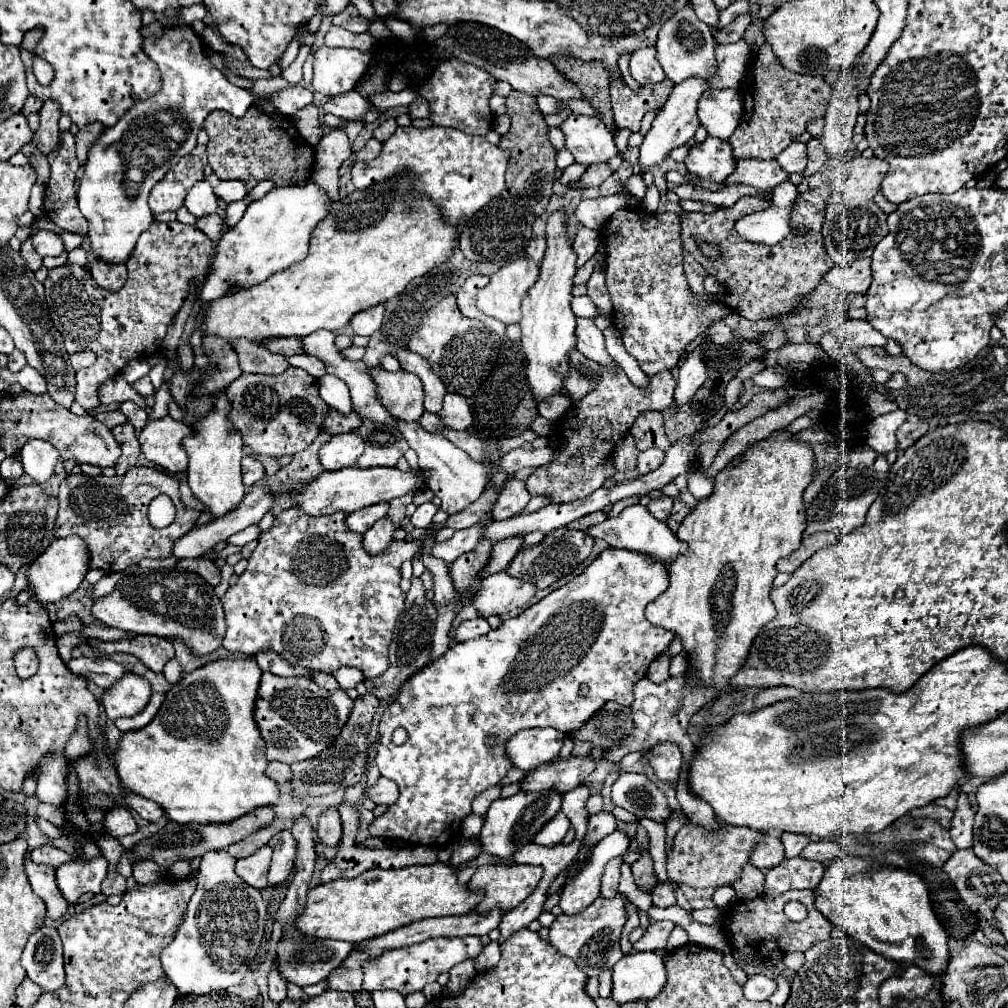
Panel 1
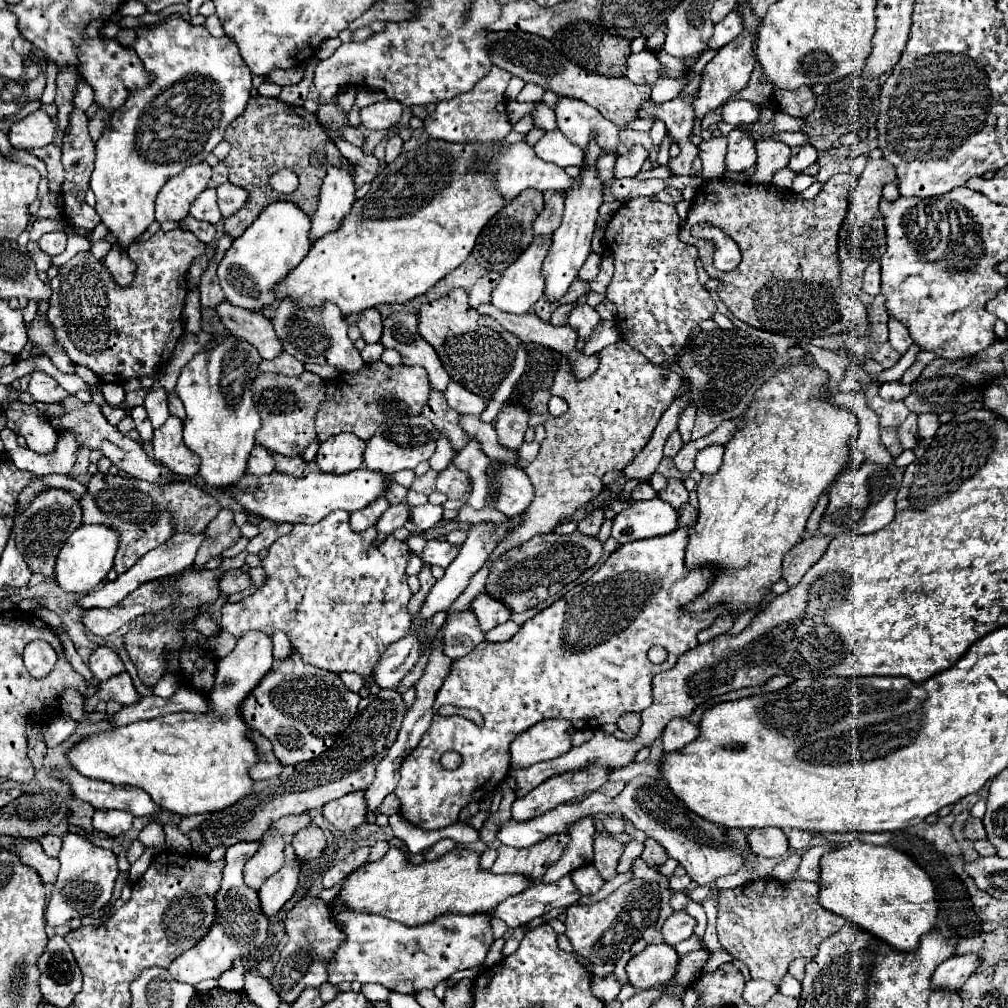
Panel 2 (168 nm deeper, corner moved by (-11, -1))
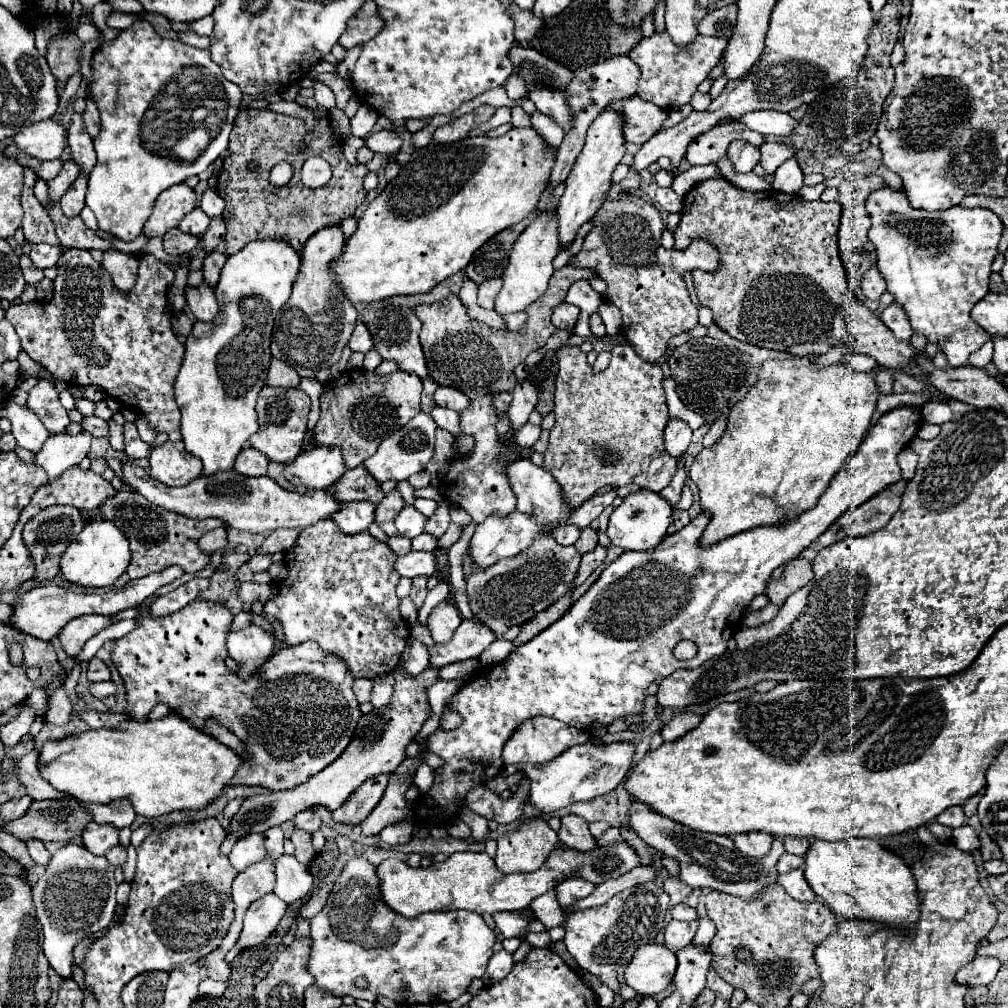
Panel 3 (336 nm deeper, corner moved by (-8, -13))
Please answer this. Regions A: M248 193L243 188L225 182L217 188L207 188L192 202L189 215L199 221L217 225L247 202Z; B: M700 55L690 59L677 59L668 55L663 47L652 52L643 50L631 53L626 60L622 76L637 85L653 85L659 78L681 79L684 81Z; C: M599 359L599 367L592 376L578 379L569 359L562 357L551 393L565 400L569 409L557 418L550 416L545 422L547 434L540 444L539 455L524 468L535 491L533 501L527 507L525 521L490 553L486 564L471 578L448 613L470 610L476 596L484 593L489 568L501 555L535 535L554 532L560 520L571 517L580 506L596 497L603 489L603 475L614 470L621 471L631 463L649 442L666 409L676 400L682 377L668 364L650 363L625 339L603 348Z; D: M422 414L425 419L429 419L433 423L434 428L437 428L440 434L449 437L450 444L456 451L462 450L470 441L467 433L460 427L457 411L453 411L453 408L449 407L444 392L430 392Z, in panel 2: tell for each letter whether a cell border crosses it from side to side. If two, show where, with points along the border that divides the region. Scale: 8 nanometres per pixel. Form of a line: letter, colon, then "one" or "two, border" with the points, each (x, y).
A: two, border (215, 189), (216, 203), (223, 217)
B: two, border (652, 52), (661, 65), (659, 70), (660, 76)
C: one
D: one

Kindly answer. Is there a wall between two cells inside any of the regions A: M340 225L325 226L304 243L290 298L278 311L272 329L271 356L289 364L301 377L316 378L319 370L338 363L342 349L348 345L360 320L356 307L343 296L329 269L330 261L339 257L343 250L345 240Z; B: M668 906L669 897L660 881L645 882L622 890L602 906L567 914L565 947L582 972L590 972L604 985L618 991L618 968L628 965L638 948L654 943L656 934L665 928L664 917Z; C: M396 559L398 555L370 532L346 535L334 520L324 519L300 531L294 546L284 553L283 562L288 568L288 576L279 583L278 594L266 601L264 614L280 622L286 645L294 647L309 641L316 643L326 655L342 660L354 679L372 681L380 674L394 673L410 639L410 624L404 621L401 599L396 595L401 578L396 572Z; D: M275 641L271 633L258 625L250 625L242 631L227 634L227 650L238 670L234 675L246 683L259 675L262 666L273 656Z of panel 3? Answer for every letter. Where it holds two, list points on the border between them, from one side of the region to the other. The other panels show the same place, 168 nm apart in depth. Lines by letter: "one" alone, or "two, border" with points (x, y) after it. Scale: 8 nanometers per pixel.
A: one
B: one
C: one
D: one

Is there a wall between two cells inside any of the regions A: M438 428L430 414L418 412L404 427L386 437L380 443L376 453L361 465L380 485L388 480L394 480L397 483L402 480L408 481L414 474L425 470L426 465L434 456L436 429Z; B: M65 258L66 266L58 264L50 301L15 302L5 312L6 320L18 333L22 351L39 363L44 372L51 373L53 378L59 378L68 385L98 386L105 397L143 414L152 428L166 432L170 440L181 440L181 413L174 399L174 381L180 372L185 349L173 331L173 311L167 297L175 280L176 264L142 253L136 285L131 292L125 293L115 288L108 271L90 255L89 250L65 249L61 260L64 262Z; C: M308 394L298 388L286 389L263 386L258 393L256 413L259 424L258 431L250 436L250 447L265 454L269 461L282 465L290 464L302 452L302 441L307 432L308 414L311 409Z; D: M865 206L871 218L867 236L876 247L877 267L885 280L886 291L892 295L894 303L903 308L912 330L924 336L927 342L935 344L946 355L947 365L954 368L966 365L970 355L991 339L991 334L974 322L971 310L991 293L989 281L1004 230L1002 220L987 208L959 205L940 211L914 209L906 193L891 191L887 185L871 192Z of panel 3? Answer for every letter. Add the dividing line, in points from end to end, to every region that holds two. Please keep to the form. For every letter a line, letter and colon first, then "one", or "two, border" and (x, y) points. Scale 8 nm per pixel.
A: one
B: one
C: one
D: one

